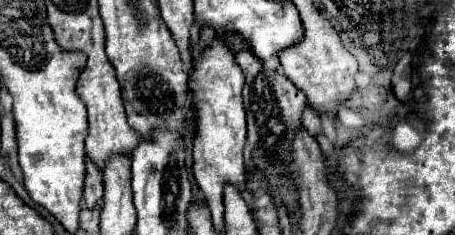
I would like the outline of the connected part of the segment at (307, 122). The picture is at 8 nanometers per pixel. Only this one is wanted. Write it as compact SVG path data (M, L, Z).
M306 107L304 111L304 117L302 117L302 125L304 129L312 135L312 137L318 137L322 135L322 125L320 125L320 115L316 115L310 107Z

